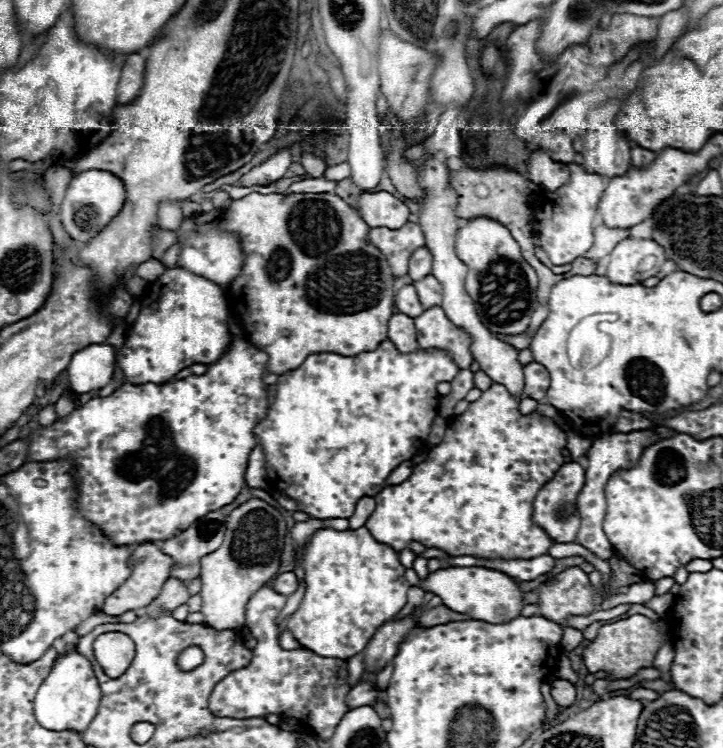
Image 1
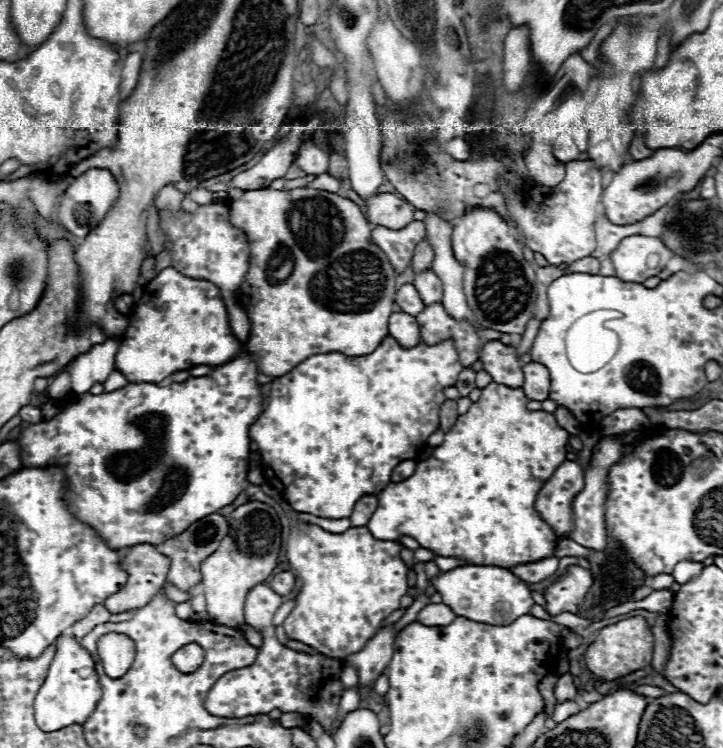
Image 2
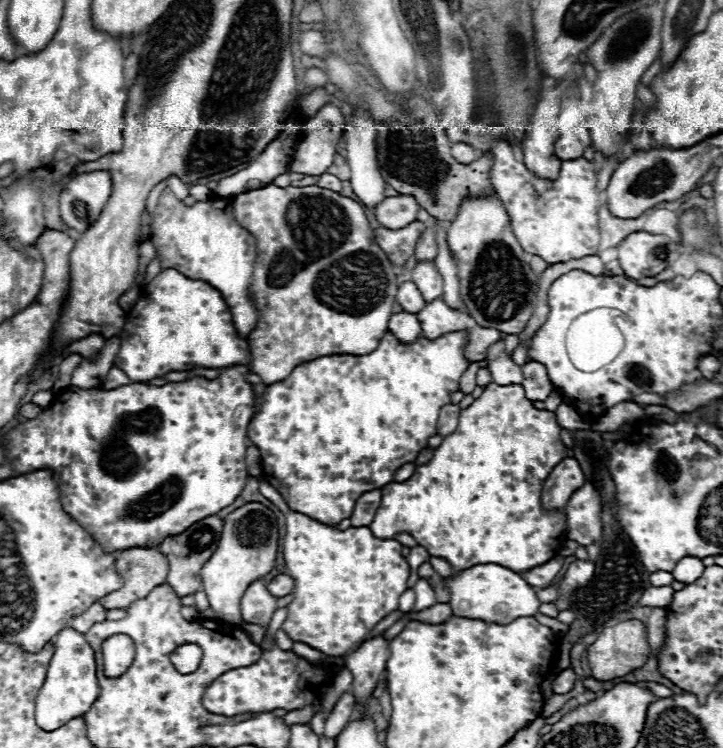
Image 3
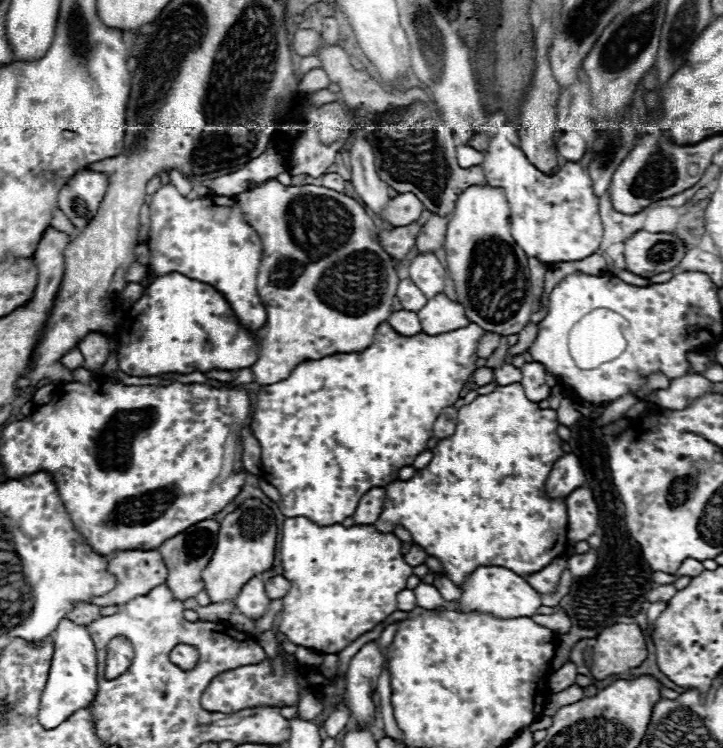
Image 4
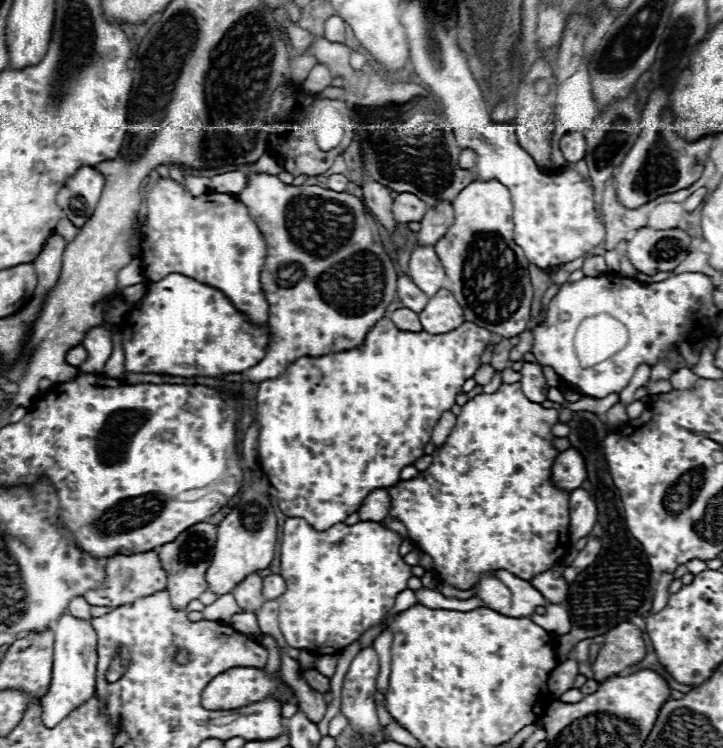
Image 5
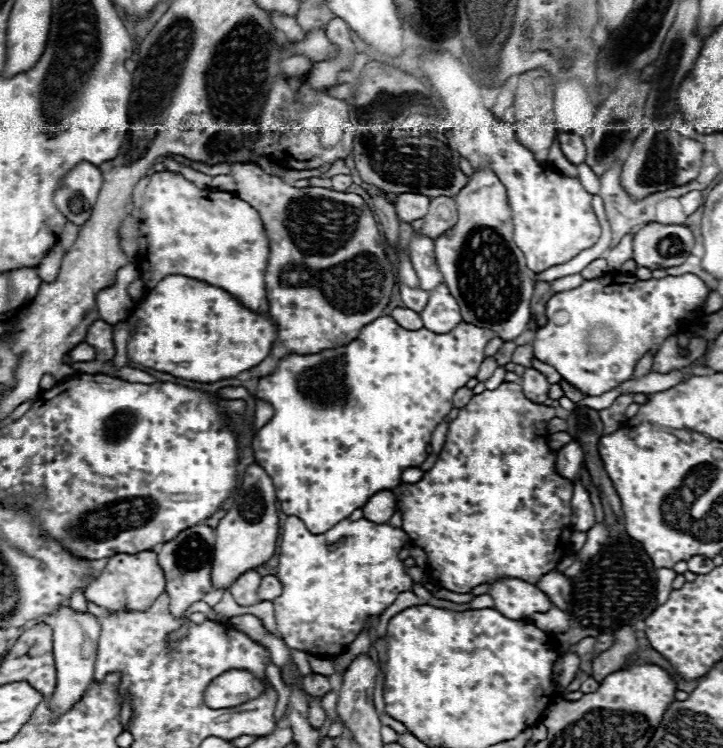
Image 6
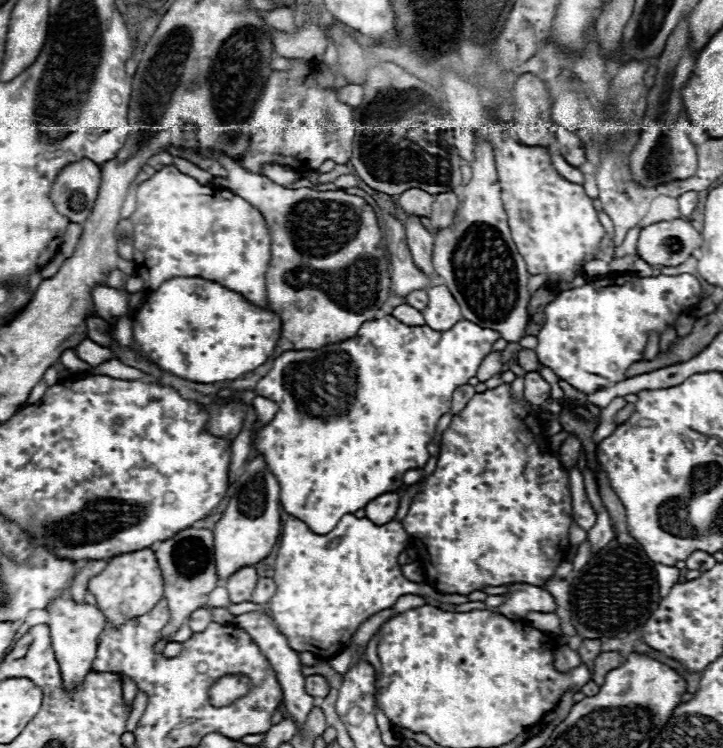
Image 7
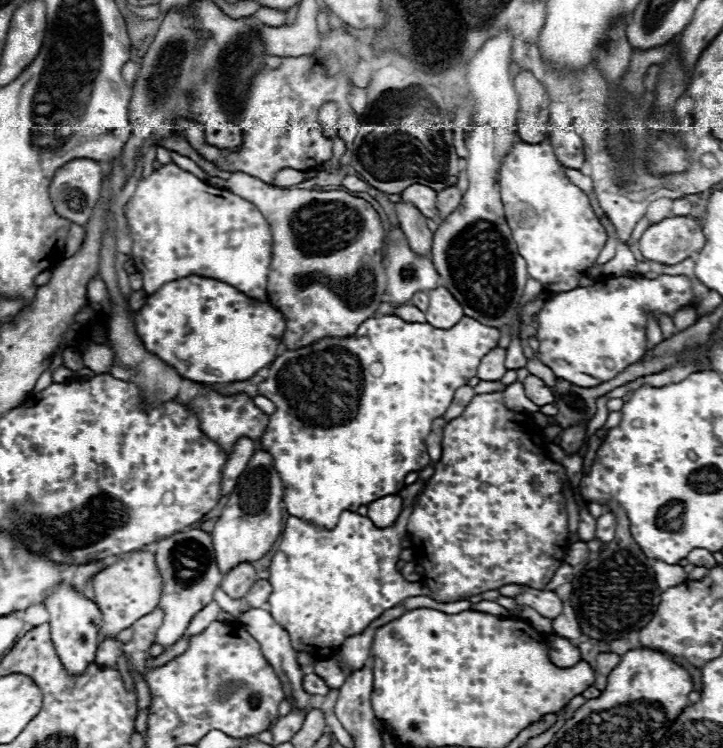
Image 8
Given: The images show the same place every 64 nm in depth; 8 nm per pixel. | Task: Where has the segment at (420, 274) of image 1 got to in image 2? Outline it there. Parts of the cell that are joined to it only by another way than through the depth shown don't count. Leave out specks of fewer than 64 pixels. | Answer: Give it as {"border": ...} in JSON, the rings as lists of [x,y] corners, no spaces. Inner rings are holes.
{"border":[[[422,240],[416,246],[414,256],[412,256],[412,270],[414,270],[414,274],[420,274],[420,272],[428,270],[432,266],[432,260],[434,260],[434,250],[428,244],[428,240]]]}

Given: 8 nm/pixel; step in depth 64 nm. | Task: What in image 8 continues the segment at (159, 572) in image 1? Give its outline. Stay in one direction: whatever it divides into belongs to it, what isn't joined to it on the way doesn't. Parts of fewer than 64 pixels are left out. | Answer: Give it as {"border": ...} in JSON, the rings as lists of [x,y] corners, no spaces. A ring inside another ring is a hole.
{"border":[[[134,552],[128,558],[116,560],[116,564],[104,568],[92,578],[92,586],[96,592],[96,604],[104,616],[102,636],[116,636],[142,616],[150,614],[160,600],[162,580],[156,572],[156,560],[152,552]]]}

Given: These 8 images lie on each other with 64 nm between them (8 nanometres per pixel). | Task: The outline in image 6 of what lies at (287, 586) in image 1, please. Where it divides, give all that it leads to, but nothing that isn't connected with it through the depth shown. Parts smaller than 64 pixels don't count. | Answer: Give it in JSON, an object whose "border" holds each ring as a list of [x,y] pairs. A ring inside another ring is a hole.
{"border":[[[264,576],[262,578],[260,590],[258,590],[260,600],[274,600],[276,596],[280,596],[280,592],[282,592],[282,584],[276,576]]]}

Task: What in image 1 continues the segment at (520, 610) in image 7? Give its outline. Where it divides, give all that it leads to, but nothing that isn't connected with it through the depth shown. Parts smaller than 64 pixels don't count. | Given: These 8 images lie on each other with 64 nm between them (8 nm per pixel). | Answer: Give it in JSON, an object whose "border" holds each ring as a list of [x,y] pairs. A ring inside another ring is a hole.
{"border":[[[442,568],[432,574],[428,574],[422,582],[420,588],[424,592],[432,592],[442,598],[444,606],[458,614],[468,614],[476,620],[500,624],[516,618],[522,610],[522,590],[516,586],[514,578],[506,576],[504,572],[490,570],[490,568]]]}

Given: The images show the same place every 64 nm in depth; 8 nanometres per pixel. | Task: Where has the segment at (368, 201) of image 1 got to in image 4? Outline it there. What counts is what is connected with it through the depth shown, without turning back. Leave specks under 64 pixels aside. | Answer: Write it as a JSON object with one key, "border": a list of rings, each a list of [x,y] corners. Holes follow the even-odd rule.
{"border":[[[398,194],[396,198],[390,198],[390,202],[382,210],[382,220],[390,226],[408,226],[416,222],[422,214],[424,206],[414,194]]]}

